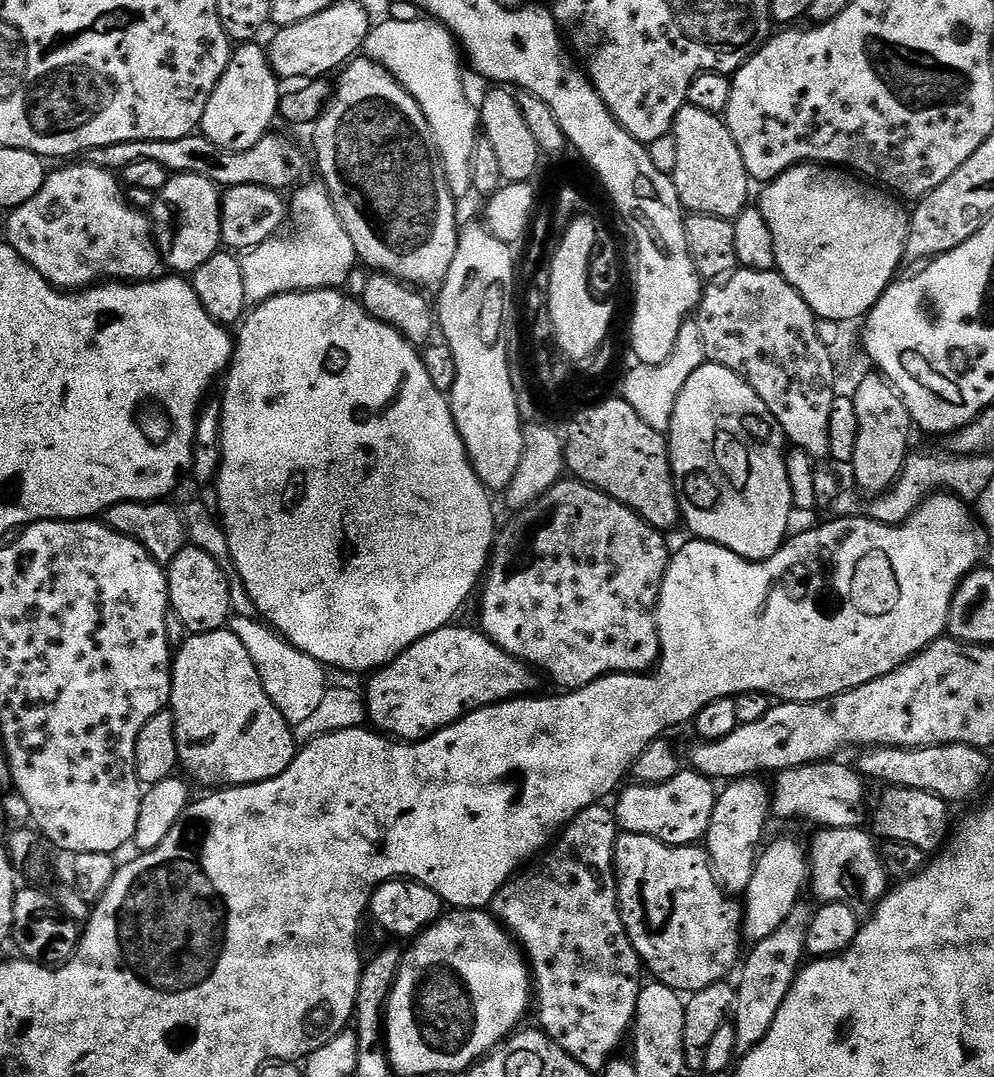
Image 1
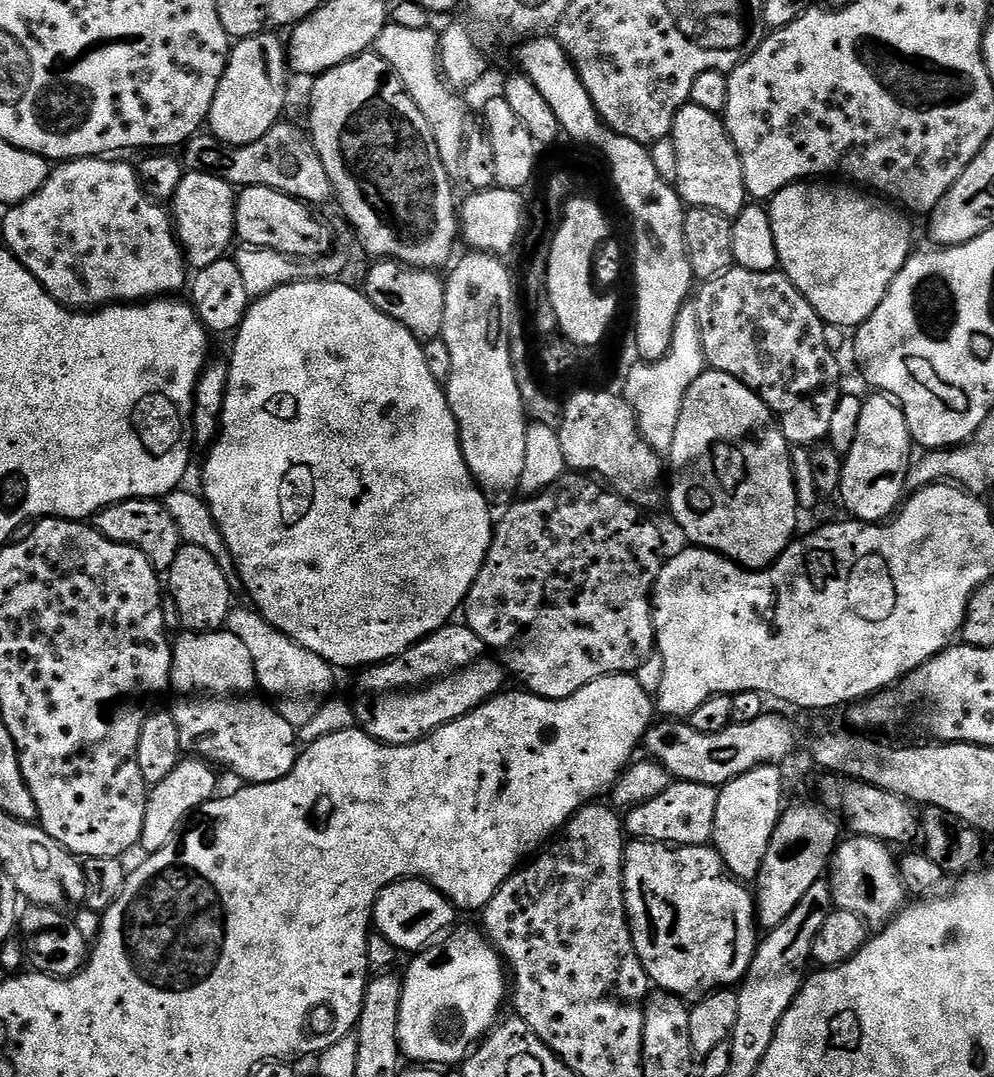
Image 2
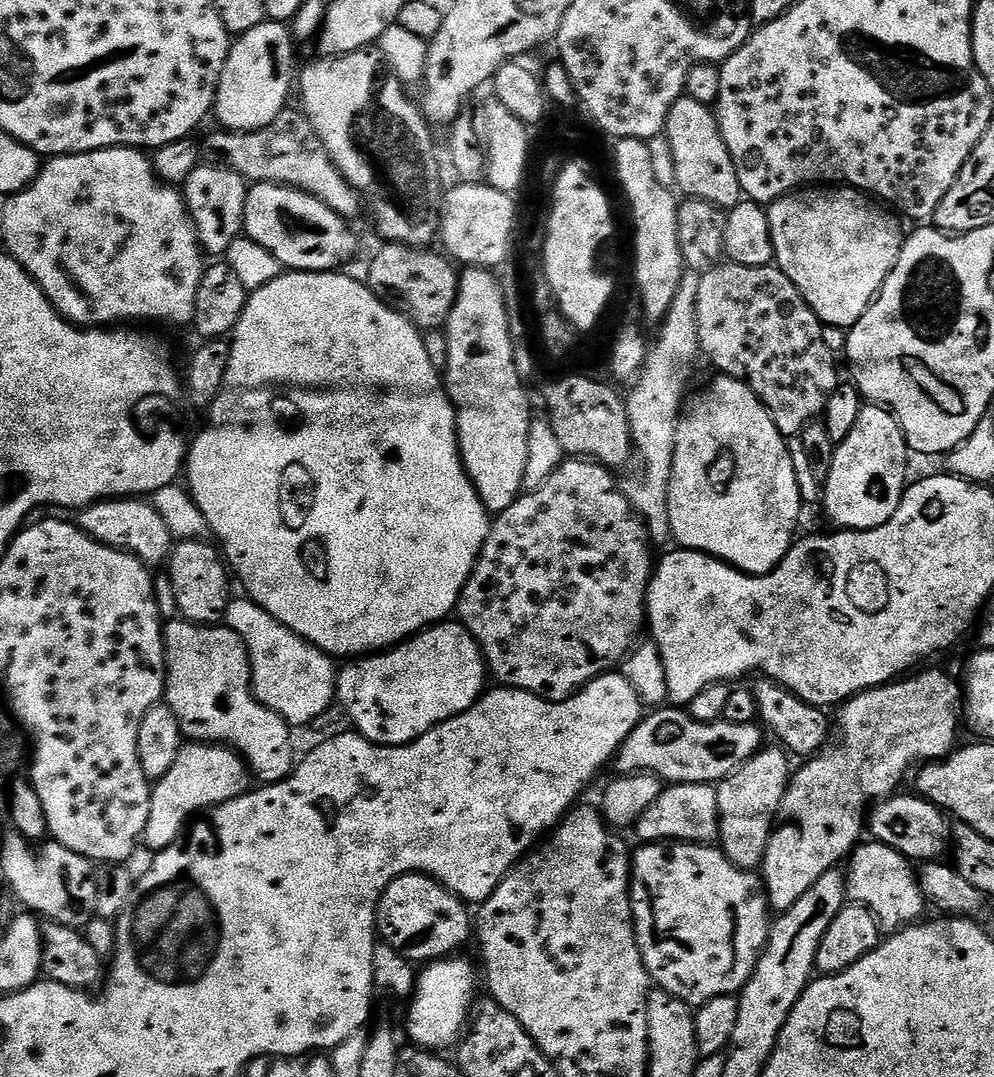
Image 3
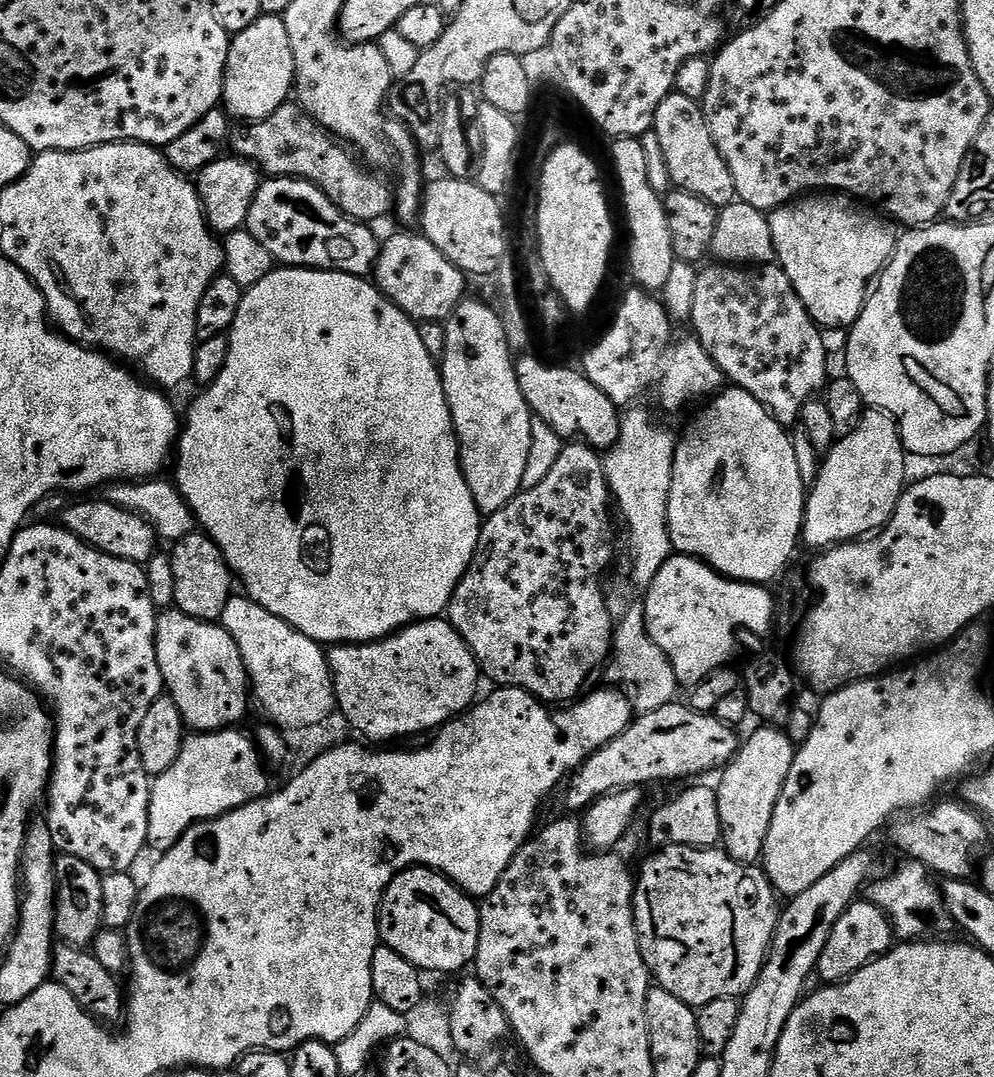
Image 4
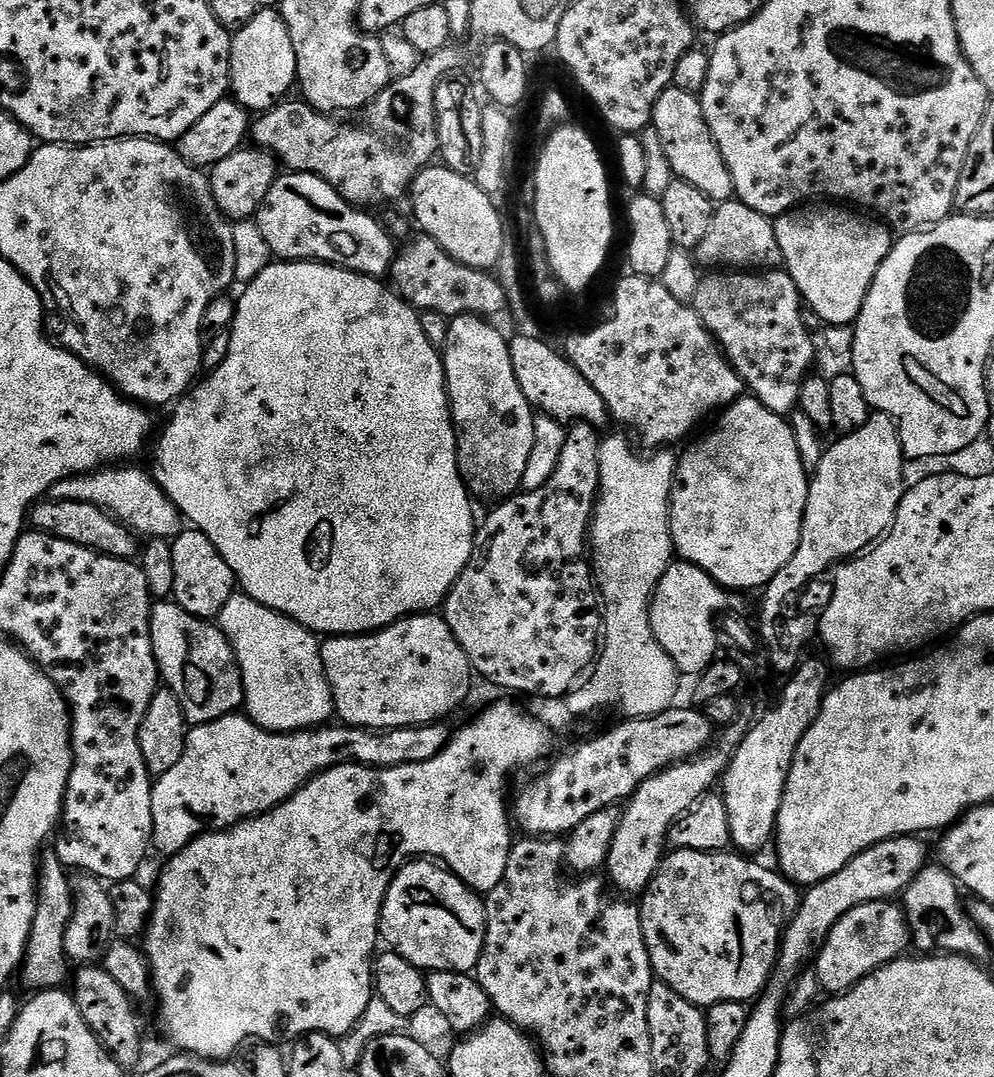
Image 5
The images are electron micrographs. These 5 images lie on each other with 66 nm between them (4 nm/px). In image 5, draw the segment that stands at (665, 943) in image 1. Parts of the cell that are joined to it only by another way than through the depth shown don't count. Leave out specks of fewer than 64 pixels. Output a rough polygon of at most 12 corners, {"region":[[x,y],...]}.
{"region":[[672,850],[639,901],[655,979],[755,1001],[799,887]]}

